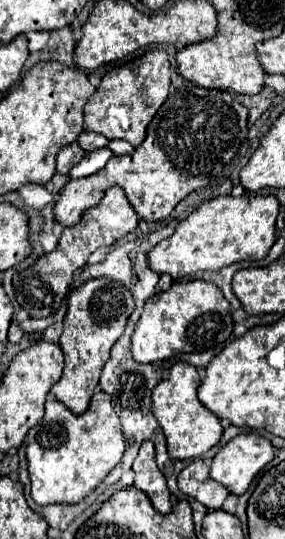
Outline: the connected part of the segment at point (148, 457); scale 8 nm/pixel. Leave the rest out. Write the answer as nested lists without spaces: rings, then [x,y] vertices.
[[[146,440],[140,446],[140,452],[134,460],[132,470],[136,472],[134,484],[136,488],[140,488],[142,492],[148,494],[152,506],[162,512],[168,514],[172,510],[172,502],[170,502],[170,490],[166,486],[166,478],[162,476],[162,472],[156,466],[156,452],[154,452],[154,444],[150,440]]]

